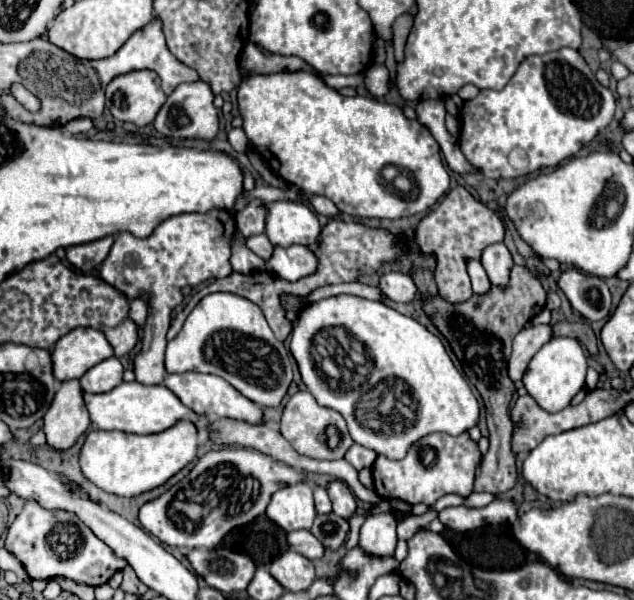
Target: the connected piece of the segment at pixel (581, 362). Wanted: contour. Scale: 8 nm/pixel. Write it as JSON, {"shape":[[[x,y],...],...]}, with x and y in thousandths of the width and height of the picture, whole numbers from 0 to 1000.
{"shape":[[[874,562],[839,595],[823,635],[833,655],[845,665],[845,672],[855,682],[877,688],[877,685],[886,685],[902,668],[902,662],[921,645],[924,615],[927,615],[927,605],[924,605],[918,575],[902,562]]]}

